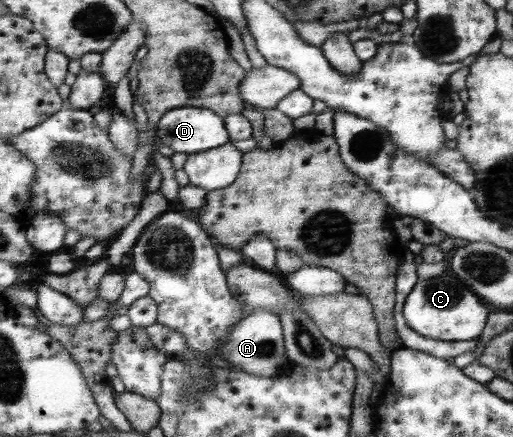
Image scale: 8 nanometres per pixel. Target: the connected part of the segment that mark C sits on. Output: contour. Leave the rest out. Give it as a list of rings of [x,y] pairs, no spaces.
[[[442,273],[438,277],[416,281],[401,310],[406,326],[414,333],[438,341],[476,341],[484,327],[488,309],[476,295],[458,283],[454,277]]]

